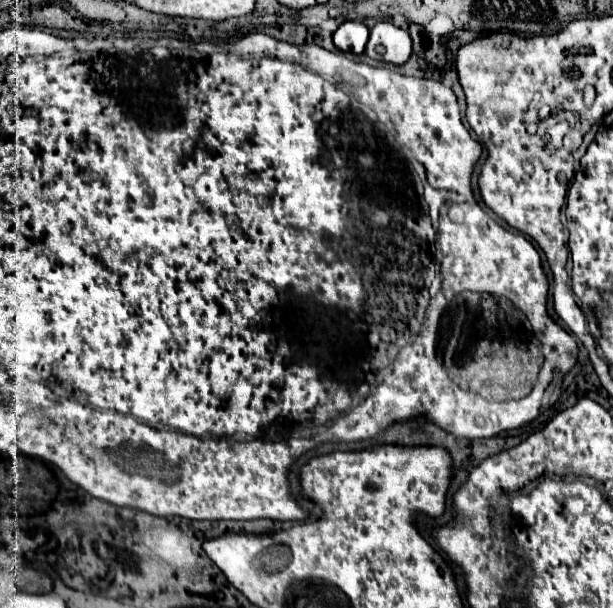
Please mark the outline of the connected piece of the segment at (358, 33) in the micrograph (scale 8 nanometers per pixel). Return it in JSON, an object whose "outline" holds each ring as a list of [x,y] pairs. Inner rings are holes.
{"outline":[[[342,23],[336,33],[334,33],[334,45],[344,51],[344,53],[364,53],[364,47],[366,47],[366,41],[368,41],[368,27],[358,27],[358,25],[364,25],[364,23]]]}

